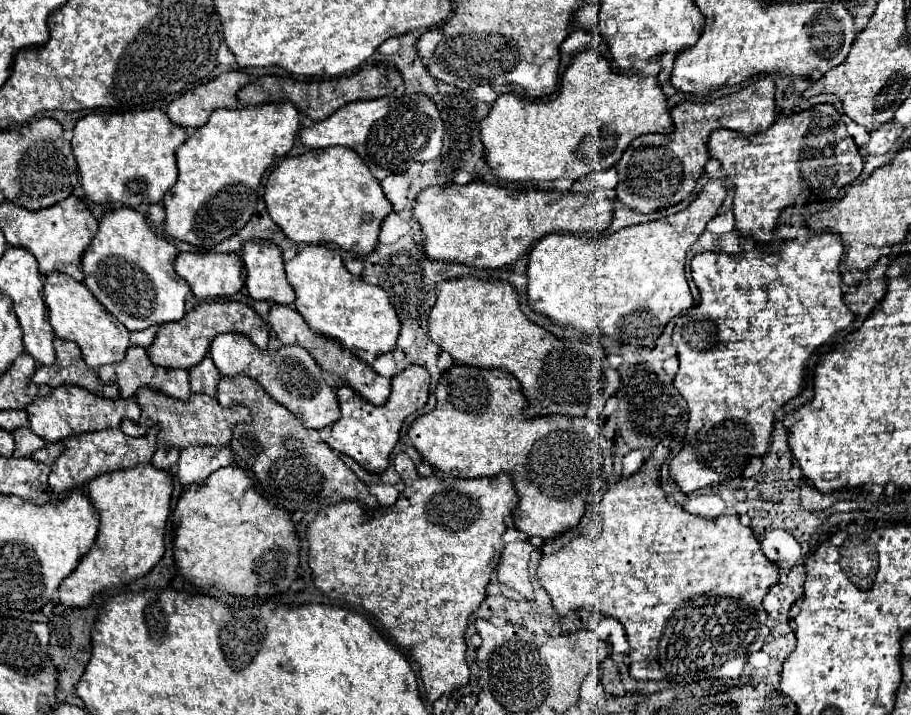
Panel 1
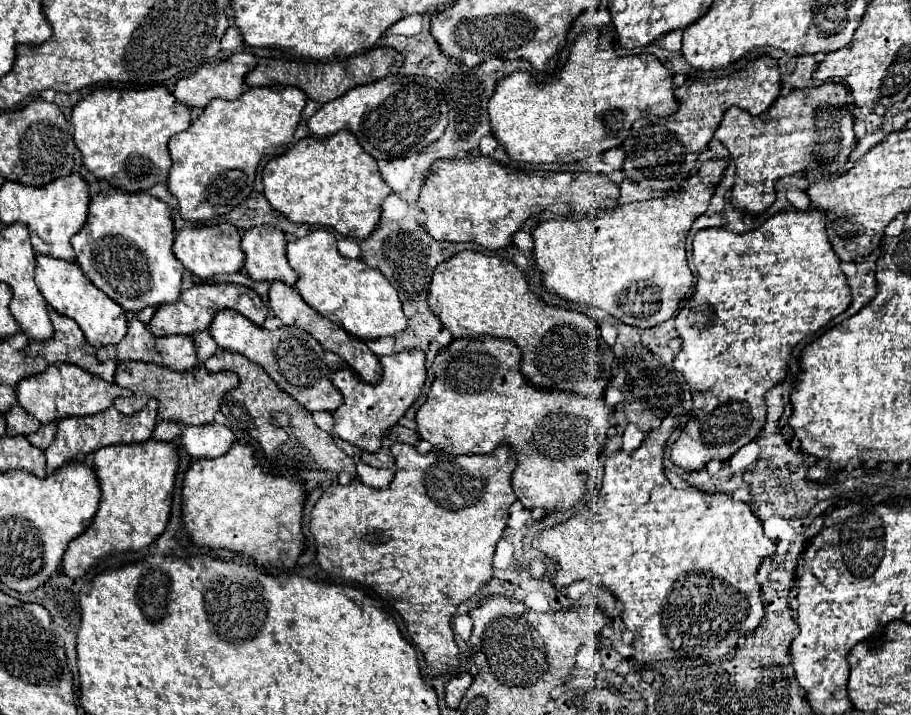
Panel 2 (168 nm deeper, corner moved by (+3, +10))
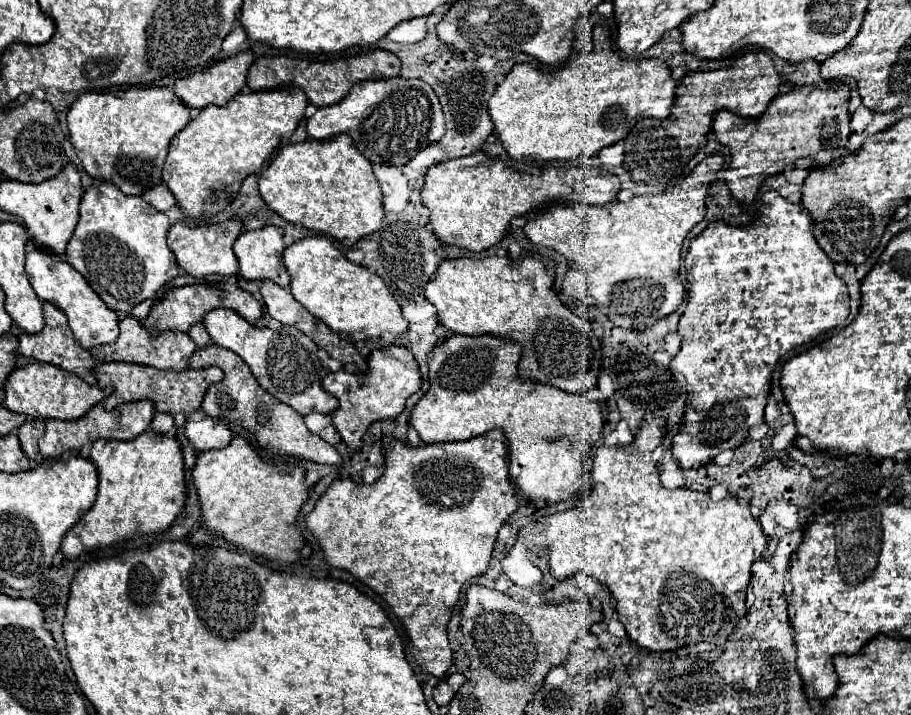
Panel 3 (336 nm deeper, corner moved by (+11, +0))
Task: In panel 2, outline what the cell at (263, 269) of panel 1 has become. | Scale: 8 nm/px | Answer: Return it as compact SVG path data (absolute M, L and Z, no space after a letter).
M260 225L242 233L246 273L254 281L284 281L294 285L298 275L286 259L286 237L278 227Z

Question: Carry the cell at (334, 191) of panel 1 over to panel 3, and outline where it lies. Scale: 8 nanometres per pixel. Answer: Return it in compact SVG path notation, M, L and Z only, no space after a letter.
M336 135L326 141L308 139L302 143L282 147L280 153L270 161L270 165L262 169L258 177L258 189L268 207L276 211L282 219L294 225L302 225L306 229L328 233L344 247L354 247L358 239L382 227L384 211L382 211L380 185L372 173L370 161L364 159L364 155L360 155L360 151L354 147L348 135Z

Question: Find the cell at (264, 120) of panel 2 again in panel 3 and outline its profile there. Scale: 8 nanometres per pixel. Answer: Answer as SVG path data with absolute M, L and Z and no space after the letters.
M272 89L272 91L256 91L256 93L240 93L240 101L232 99L228 105L208 105L200 111L196 119L192 119L170 143L170 151L164 163L162 181L170 189L170 193L178 199L178 207L182 209L186 219L204 221L224 211L226 201L230 201L230 193L226 191L232 183L242 183L250 173L256 173L278 149L280 141L288 139L304 117L304 109L308 99L302 89Z

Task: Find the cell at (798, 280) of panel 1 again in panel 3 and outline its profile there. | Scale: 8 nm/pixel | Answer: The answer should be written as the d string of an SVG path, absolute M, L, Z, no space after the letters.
M768 191L766 195L763 195L752 225L732 227L726 223L710 223L698 237L692 239L684 263L686 263L686 273L688 273L686 279L690 285L688 287L688 303L686 303L686 311L680 317L680 323L678 323L682 347L680 347L680 353L670 361L670 369L682 373L686 379L688 407L684 413L682 429L672 439L672 457L678 461L678 465L682 469L694 469L694 467L700 467L700 465L712 461L718 453L722 453L726 449L738 449L746 441L748 431L752 427L764 423L764 407L766 407L766 397L770 393L770 377L772 377L772 369L776 367L778 359L782 355L786 355L788 351L792 351L794 347L816 339L820 333L842 325L850 313L850 297L848 297L848 289L846 289L844 281L840 277L836 277L836 273L834 273L834 263L826 257L826 253L818 247L818 243L814 239L814 227L812 227L812 219L810 219L808 211L802 205L788 202L778 191Z

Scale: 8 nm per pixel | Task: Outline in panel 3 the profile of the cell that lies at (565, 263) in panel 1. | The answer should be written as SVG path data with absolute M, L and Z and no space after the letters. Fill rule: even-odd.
M670 187L658 195L634 197L628 203L610 203L606 207L574 203L554 205L542 211L534 221L528 221L524 235L540 247L558 251L566 261L569 270L562 284L562 293L583 303L587 296L594 299L594 307L600 309L614 325L622 329L648 329L658 319L674 313L684 299L684 285L678 279L680 249L688 231L698 225L706 215L708 189L704 187ZM577 270L586 277L586 289L579 290Z

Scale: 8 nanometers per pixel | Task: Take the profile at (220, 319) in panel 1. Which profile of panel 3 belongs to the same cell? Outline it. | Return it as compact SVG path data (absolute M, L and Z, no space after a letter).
M218 283L218 285L188 285L188 287L180 287L180 289L170 289L166 293L166 297L156 303L150 311L150 315L144 319L144 327L152 333L164 333L164 331L182 331L188 333L192 325L200 323L202 317L212 311L212 309L232 309L238 315L242 315L242 319L246 319L252 325L260 325L262 321L262 307L260 303L244 289L230 285L230 283Z

